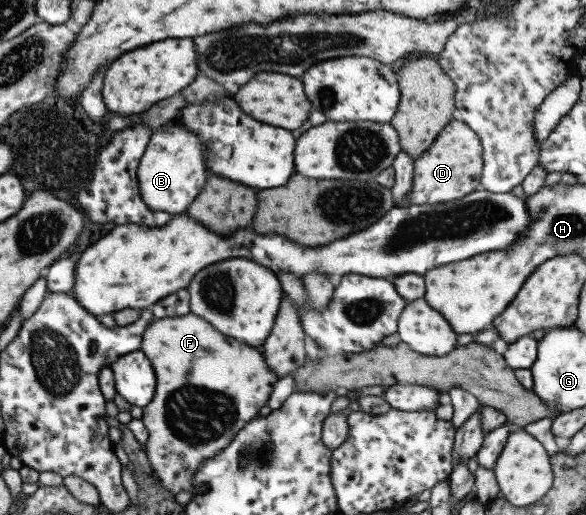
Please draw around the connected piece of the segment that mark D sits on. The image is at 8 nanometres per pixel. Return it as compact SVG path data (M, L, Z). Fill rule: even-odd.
M457 118L451 120L435 137L432 145L414 161L413 186L408 205L444 203L482 189L482 166L482 150L478 136Z

